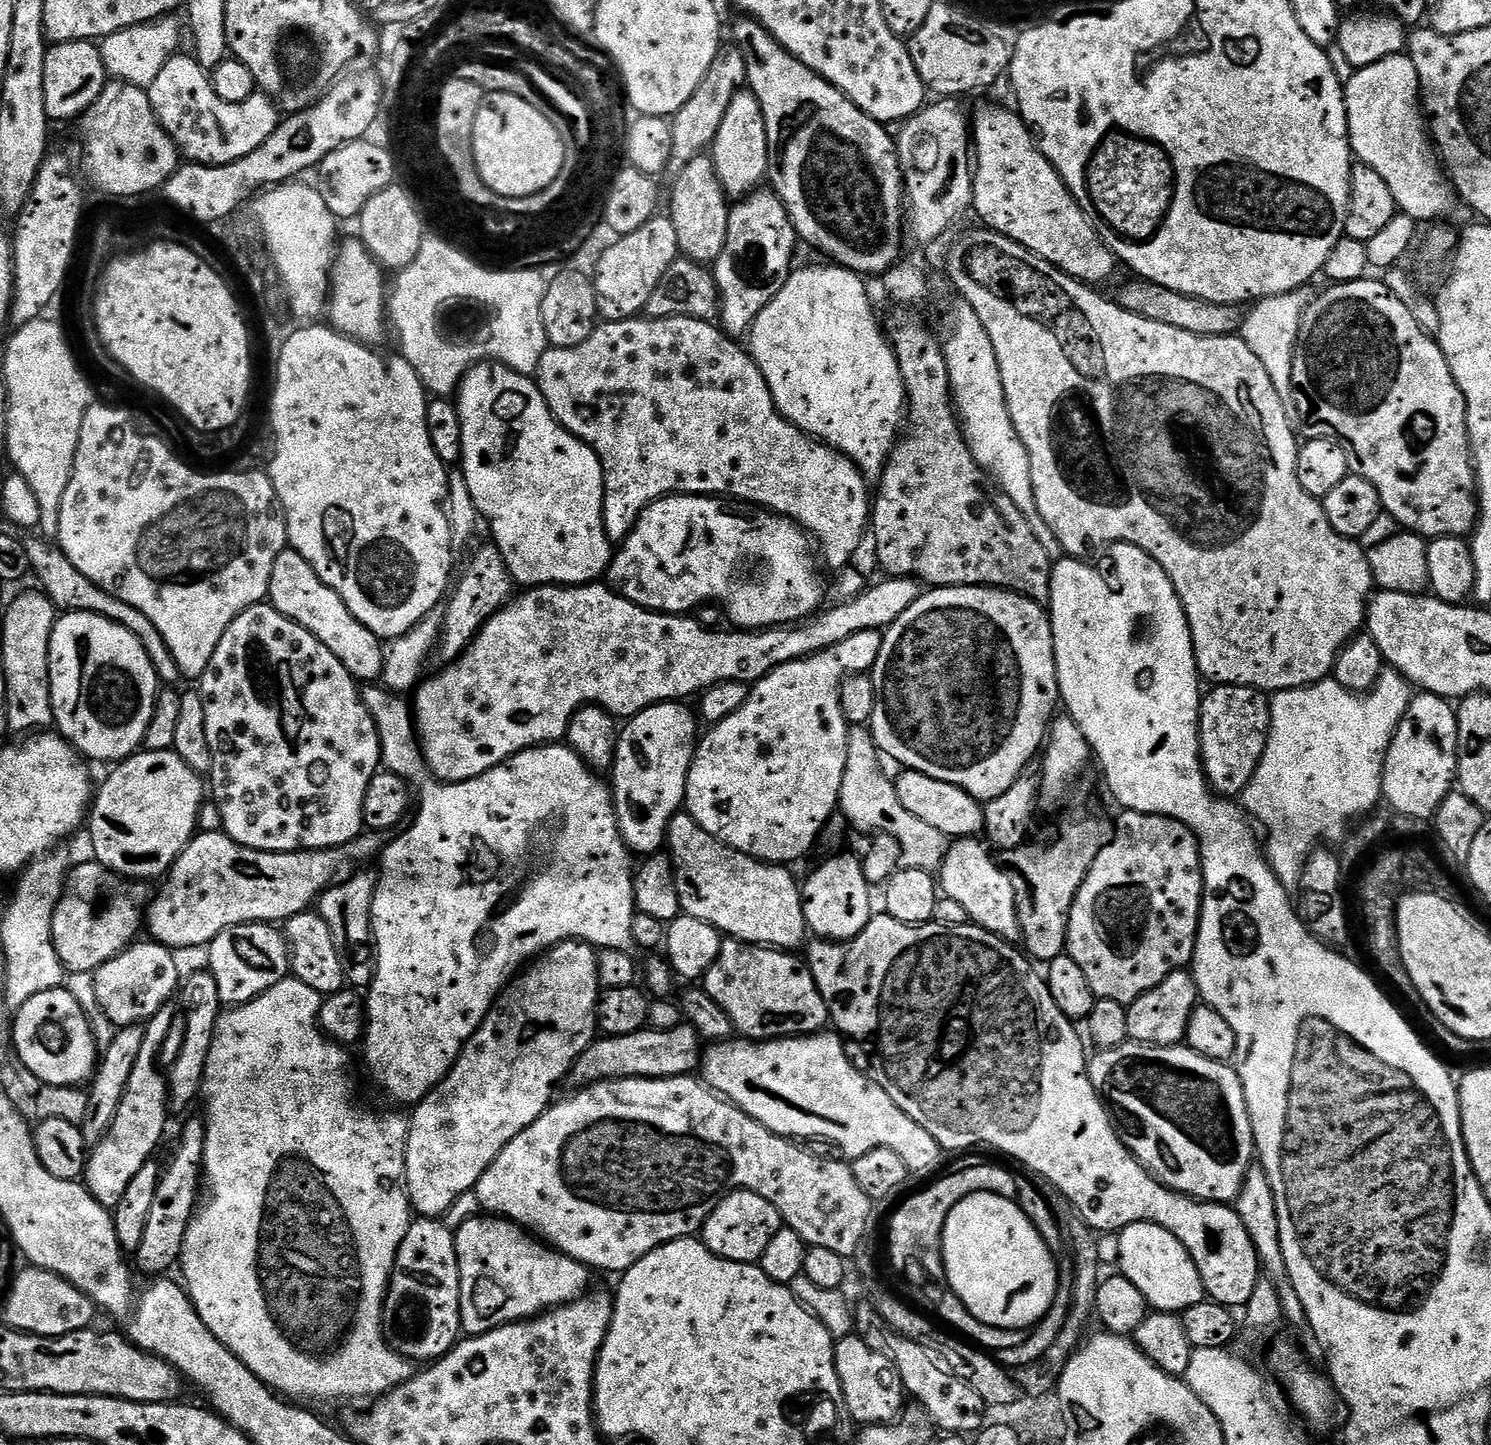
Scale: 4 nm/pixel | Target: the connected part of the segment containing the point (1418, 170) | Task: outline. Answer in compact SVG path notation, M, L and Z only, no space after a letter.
M1399 54L1394 56L1388 56L1382 58L1381 61L1374 62L1373 65L1368 65L1365 68L1355 69L1351 73L1353 75L1346 80L1346 87L1344 89L1344 101L1346 102L1346 110L1348 111L1348 141L1352 144L1352 150L1355 159L1359 163L1370 166L1370 170L1378 170L1379 176L1386 182L1386 186L1390 186L1390 194L1394 194L1394 202L1397 209L1403 215L1414 218L1418 222L1424 222L1424 220L1432 220L1428 222L1436 222L1451 210L1455 204L1458 204L1457 197L1454 195L1454 189L1442 167L1442 161L1433 145L1430 135L1430 129L1426 123L1426 117L1422 107L1422 101L1420 98L1420 79L1418 78L1418 70L1414 70L1414 62L1406 54Z

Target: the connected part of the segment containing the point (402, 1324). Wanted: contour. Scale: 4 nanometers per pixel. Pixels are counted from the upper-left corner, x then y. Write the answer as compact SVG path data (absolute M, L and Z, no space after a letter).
M440 1218L413 1219L406 1238L402 1238L402 1246L392 1267L392 1277L388 1279L388 1293L384 1296L384 1337L399 1356L413 1362L435 1362L456 1347L461 1336L460 1267L453 1229L446 1227Z

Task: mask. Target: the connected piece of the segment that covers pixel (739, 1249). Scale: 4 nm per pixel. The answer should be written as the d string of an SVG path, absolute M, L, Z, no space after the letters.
M733 1190L720 1201L704 1220L702 1239L705 1246L715 1256L730 1260L734 1264L756 1264L766 1254L766 1246L770 1246L770 1238L778 1234L782 1221L778 1210L766 1198L753 1192Z

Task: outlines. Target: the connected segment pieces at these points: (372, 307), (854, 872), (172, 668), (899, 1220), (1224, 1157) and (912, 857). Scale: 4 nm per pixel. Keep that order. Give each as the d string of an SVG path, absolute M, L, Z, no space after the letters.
M353 238L339 245L336 261L332 263L326 320L342 335L359 344L380 346L386 332L385 269L368 253L363 240Z
M832 856L824 860L808 876L808 881L803 881L802 895L804 898L804 923L813 937L833 942L852 940L872 921L872 888L868 885L869 873L864 871L863 863L852 856Z
M44 538L39 539L27 541L30 566L32 567L31 575L34 580L36 576L37 582L41 584L37 585L51 600L55 608L61 613L93 612L116 624L126 626L126 630L130 630L130 634L134 634L134 638L138 638L142 642L146 654L150 654L150 662L161 681L168 686L179 685L179 680L182 680L180 667L178 662L174 662L174 654L170 654L170 646L166 646L166 638L162 638L158 626L154 626L154 622L150 622L150 618L146 618L146 614L142 614L142 610L137 610L135 606L122 602L122 598L114 598L114 594L106 594L106 590L102 590L102 586L90 582L90 578L86 578L86 574L81 574L74 567L74 562L70 562L70 558L66 558L66 554L55 543Z
M986 1162L960 1168L957 1172L934 1181L929 1188L914 1193L888 1220L888 1260L892 1263L893 1270L909 1284L908 1292L913 1296L911 1299L925 1313L931 1314L937 1321L940 1319L944 1323L941 1325L947 1326L965 1341L996 1354L1018 1346L1024 1340L1025 1333L1014 1328L995 1328L974 1318L974 1314L966 1310L966 1306L954 1294L954 1290L948 1285L947 1276L944 1275L943 1239L950 1210L954 1210L954 1206L958 1206L962 1198L970 1198L979 1192L992 1194L992 1182L1004 1182L1004 1178L994 1180L992 1172L1001 1172L1004 1167L1000 1162Z
M1129 1042L1095 1054L1097 1056L1093 1055L1088 1061L1088 1077L1096 1091L1113 1109L1121 1108L1144 1127L1144 1136L1123 1137L1132 1157L1159 1184L1165 1184L1184 1196L1193 1196L1195 1200L1205 1200L1208 1204L1231 1205L1239 1196L1244 1177L1254 1164L1252 1123L1246 1094L1235 1067L1223 1060L1206 1058L1187 1046L1163 1048Z
M856 726L848 733L848 757L846 774L842 778L839 811L860 832L880 833L895 841L899 849L899 863L906 868L917 868L935 873L944 861L946 838L934 826L926 826L922 818L914 818L902 802L898 802L896 785L884 777L880 769L881 753L872 741L871 731L864 726Z

